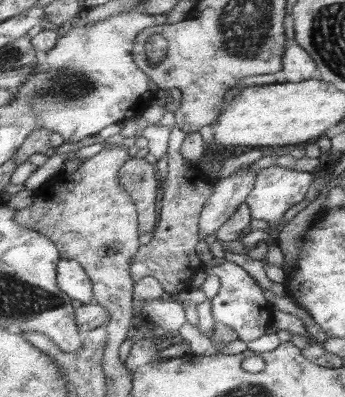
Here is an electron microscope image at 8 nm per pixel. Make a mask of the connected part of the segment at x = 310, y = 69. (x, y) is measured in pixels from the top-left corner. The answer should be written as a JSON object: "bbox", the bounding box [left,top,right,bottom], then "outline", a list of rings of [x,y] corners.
{"bbox":[284,41,322,82],"outline":[[[294,41],[287,45],[284,53],[284,69],[286,82],[305,80],[322,80],[317,64],[313,58]]]}

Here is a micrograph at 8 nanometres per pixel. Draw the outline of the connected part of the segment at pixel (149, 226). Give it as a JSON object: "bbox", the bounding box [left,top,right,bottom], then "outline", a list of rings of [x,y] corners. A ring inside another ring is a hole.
{"bbox":[120,158,160,234],"outline":[[[132,158],[123,165],[120,172],[121,186],[131,192],[132,200],[141,210],[141,234],[154,232],[160,221],[157,212],[159,180],[155,165],[145,159]]]}

